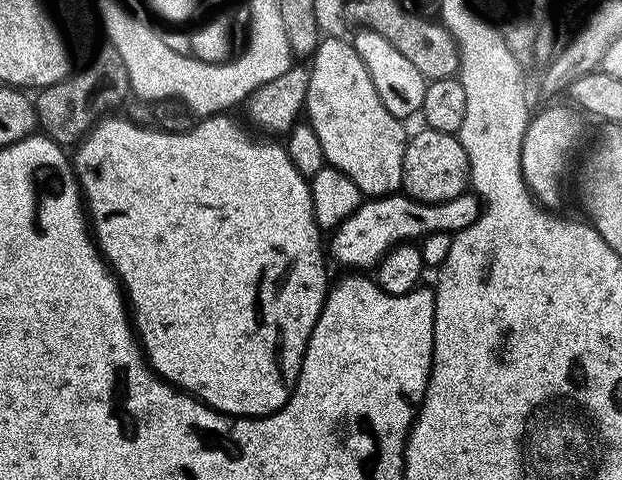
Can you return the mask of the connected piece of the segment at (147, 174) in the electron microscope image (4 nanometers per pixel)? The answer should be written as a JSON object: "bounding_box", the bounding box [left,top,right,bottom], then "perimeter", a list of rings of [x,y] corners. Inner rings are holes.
{"bounding_box":[73,115,329,417],"perimeter":[[[119,115],[104,116],[88,131],[86,137],[78,145],[74,146],[73,168],[75,171],[75,180],[79,183],[79,192],[83,194],[85,212],[89,218],[89,228],[95,238],[96,245],[99,246],[99,252],[102,253],[104,261],[111,266],[112,273],[119,278],[119,283],[123,286],[125,300],[129,306],[129,317],[133,322],[133,328],[139,338],[139,343],[147,364],[151,366],[151,370],[158,377],[163,378],[164,381],[175,386],[176,389],[182,389],[183,392],[190,393],[193,397],[198,397],[204,405],[207,405],[210,409],[215,409],[219,413],[225,413],[228,417],[270,417],[272,413],[276,413],[281,407],[285,407],[285,403],[291,398],[291,391],[295,388],[295,381],[299,377],[303,356],[307,350],[309,335],[321,315],[321,307],[325,303],[329,288],[327,265],[323,262],[323,253],[325,257],[325,241],[324,238],[323,241],[319,238],[321,236],[321,230],[313,215],[313,199],[311,198],[311,187],[308,178],[302,177],[297,171],[297,167],[293,167],[293,159],[289,159],[286,144],[279,142],[278,145],[275,142],[278,140],[275,139],[267,139],[271,141],[258,141],[257,138],[250,137],[247,134],[246,127],[241,122],[234,121],[231,115],[205,117],[198,122],[199,126],[196,129],[194,127],[188,127],[182,131],[168,131],[160,127],[146,129],[145,126],[138,125],[137,122],[130,121],[127,117],[115,116]]]}

